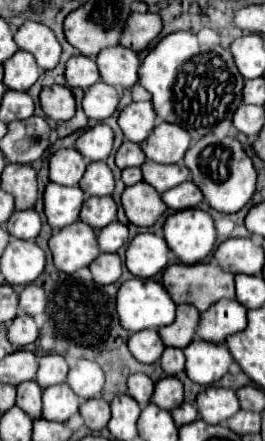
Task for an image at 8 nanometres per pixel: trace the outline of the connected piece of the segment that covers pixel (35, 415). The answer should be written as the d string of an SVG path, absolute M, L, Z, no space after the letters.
M34 380L22 382L18 386L16 406L20 406L32 420L38 420L42 412L42 388Z

